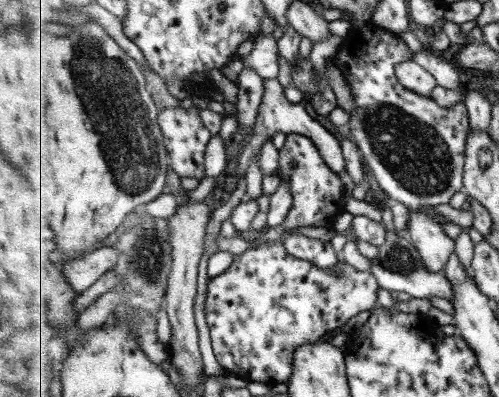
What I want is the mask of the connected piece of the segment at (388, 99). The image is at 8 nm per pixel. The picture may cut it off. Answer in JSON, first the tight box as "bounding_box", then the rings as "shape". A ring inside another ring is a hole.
{"bounding_box":[332,23,472,209],"shape":[[[374,23],[353,25],[353,31],[342,40],[332,59],[341,71],[356,106],[354,113],[347,112],[350,115],[347,125],[352,129],[353,137],[378,183],[391,199],[399,201],[407,208],[425,209],[446,205],[456,193],[464,190],[466,141],[472,129],[464,100],[458,105],[454,102],[452,106],[442,107],[431,97],[420,96],[400,83],[395,67],[411,60],[413,53],[410,48],[398,34]]]}

